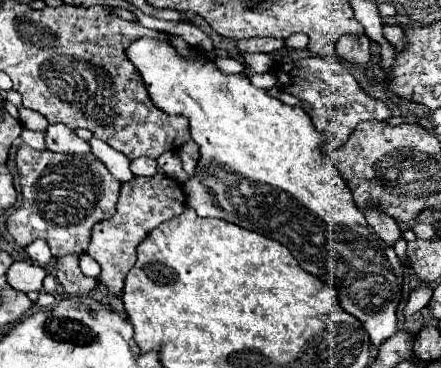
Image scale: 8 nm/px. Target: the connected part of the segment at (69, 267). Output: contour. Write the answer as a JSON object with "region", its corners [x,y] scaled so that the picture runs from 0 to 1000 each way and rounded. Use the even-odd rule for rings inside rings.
{"region":[[[172,690],[132,701],[127,755],[154,804],[190,804],[204,788],[213,788],[213,777],[218,777],[218,755],[190,750],[186,734],[177,728],[177,696]]]}

